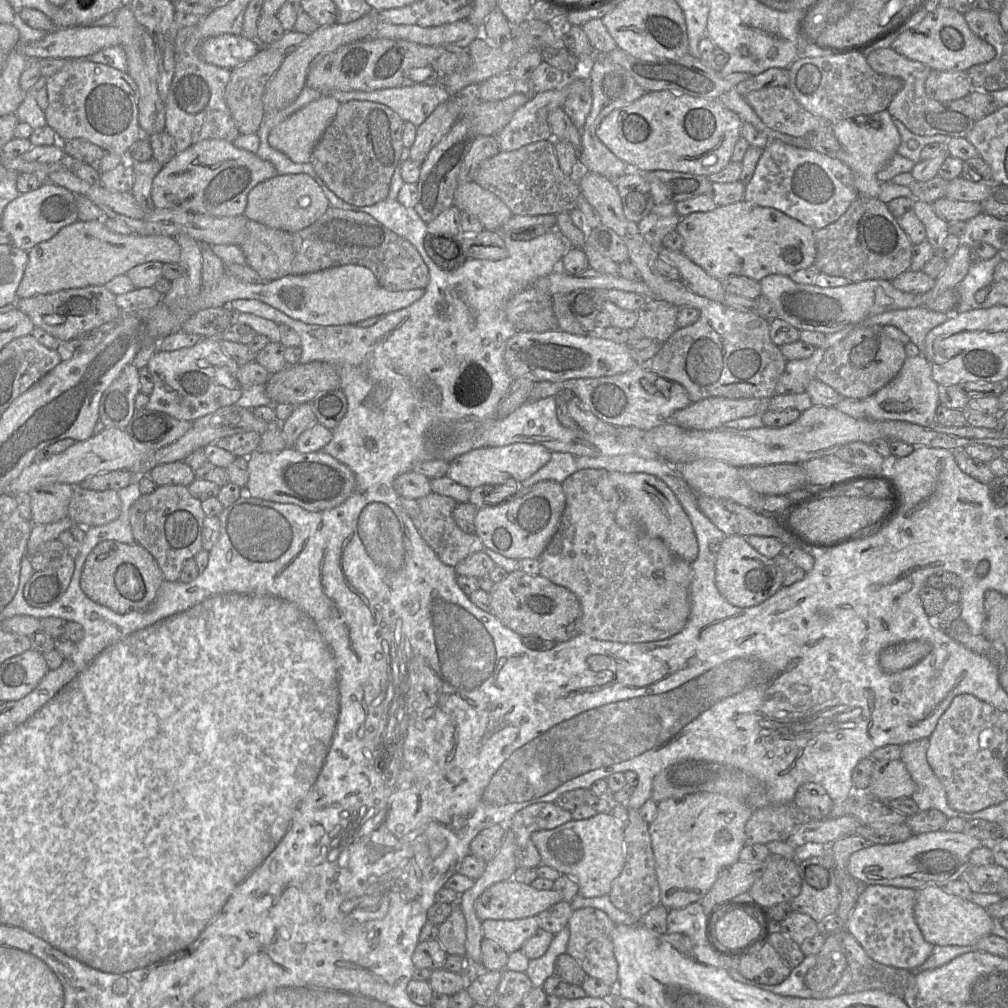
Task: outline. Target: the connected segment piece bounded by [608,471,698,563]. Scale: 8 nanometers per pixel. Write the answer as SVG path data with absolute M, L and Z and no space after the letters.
M608 471L610 481L623 494L615 521L622 527L639 526L649 537L661 539L677 557L692 563L698 556L698 543L688 515L673 491L656 476L646 473Z

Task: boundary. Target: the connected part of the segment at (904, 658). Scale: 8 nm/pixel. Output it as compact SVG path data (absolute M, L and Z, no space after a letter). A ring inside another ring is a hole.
M910 641L887 647L880 655L879 664L883 671L895 673L910 668L925 658L932 646L924 641Z

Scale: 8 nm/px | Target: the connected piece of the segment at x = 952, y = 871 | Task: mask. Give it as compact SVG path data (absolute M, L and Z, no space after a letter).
M934 831L913 834L903 842L873 844L854 852L848 862L849 874L866 885L883 885L921 890L926 887L945 887L959 879L969 865L970 853L983 845L982 840L963 832Z

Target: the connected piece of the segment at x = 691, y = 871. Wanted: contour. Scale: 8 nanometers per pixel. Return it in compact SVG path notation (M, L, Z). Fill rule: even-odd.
M716 793L670 798L657 803L657 806L657 815L653 822L649 823L649 833L660 888L660 904L668 910L680 909L701 901L720 873L739 861L739 854L746 844L745 827L754 810L737 798Z

